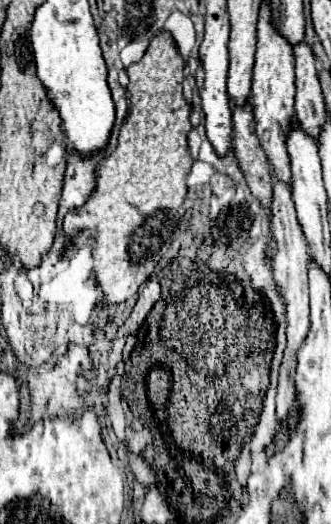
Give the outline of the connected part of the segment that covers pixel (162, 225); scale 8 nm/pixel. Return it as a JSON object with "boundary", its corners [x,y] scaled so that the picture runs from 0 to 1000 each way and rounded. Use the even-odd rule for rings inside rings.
{"boundary":[[[486,59],[456,74],[450,94],[438,97],[420,120],[384,128],[390,143],[390,181],[396,204],[390,219],[360,254],[360,277],[341,296],[329,296],[293,323],[293,361],[275,380],[233,403],[215,403],[190,418],[190,437],[202,452],[221,452],[239,437],[263,437],[269,445],[293,441],[293,456],[281,464],[281,529],[311,548],[311,567],[299,582],[323,578],[372,578],[402,567],[420,548],[450,532],[456,517],[498,487],[517,468],[517,448],[535,433],[535,399],[553,391],[565,372],[565,334],[583,319],[583,300],[571,292],[565,258],[583,246],[571,231],[571,197],[553,185],[547,155],[553,155],[559,116],[535,97],[523,71],[511,59]]]}

